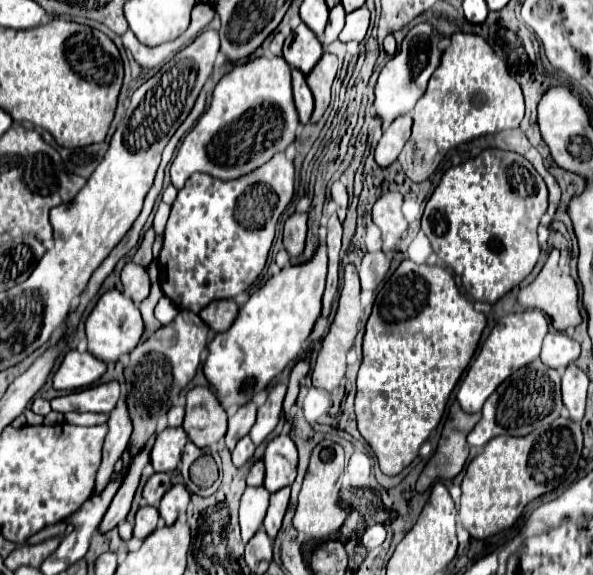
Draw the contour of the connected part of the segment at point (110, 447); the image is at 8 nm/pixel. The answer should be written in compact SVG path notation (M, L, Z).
M121 398L117 402L115 410L109 414L107 424L109 424L109 434L105 438L103 460L101 460L101 466L97 470L97 478L95 478L95 494L101 494L105 490L105 486L109 484L109 480L111 480L111 476L115 472L113 466L121 458L121 454L125 452L129 436L131 436L131 430L133 430L125 398Z

